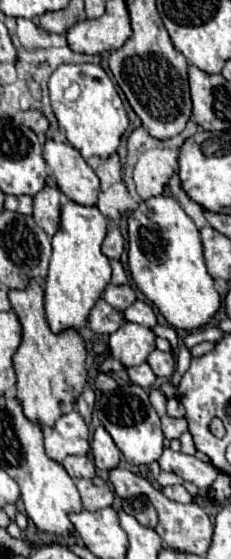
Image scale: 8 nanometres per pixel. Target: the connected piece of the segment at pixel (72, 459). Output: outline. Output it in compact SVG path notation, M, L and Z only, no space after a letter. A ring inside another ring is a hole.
M66 456L62 464L72 478L94 478L96 476L94 462L88 456Z

